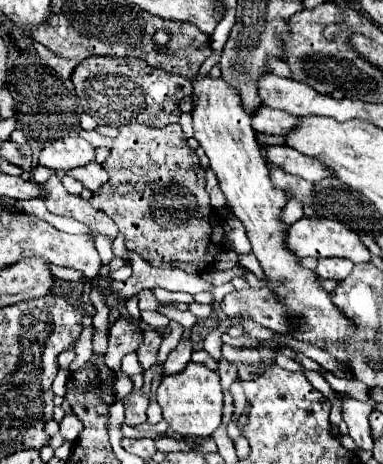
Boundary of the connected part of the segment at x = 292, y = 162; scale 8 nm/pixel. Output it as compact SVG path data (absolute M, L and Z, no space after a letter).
M270 146L268 148L268 160L276 166L280 166L284 172L300 176L304 180L322 180L334 176L328 166L324 166L318 158L300 154L298 150L290 146Z

